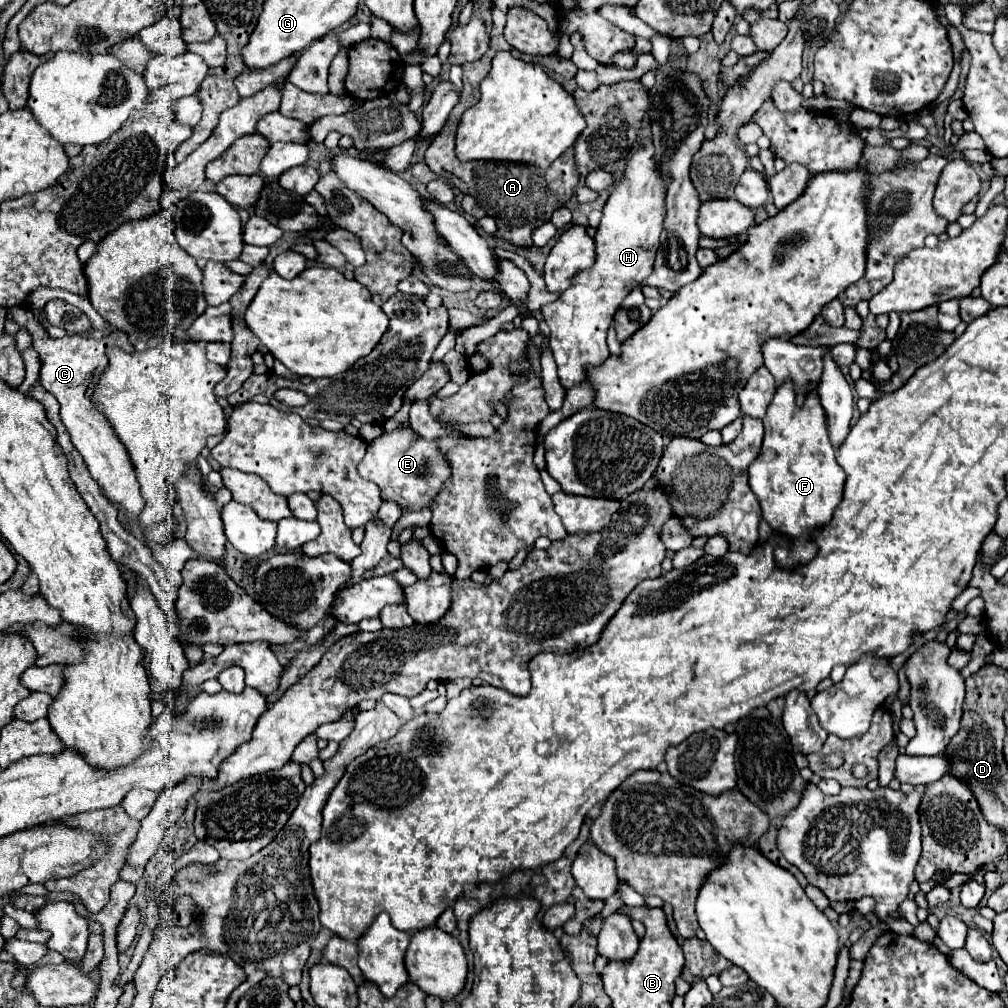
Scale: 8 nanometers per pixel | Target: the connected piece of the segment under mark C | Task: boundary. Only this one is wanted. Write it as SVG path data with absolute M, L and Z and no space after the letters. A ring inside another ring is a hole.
M14 306L10 312L10 318L16 320L20 326L26 326L32 334L32 346L40 356L40 384L52 392L60 402L60 418L70 434L70 440L74 448L80 452L84 462L88 464L88 470L92 478L102 486L106 496L112 502L118 502L126 508L128 520L136 520L136 516L144 508L144 498L140 494L140 484L134 476L132 462L128 458L128 452L124 444L114 434L108 420L96 412L94 404L86 398L86 388L94 378L94 372L102 372L108 368L108 356L106 348L122 348L126 352L136 352L134 346L128 342L128 336L124 332L112 332L108 338L78 338L78 336L64 336L64 338L50 338L46 328L36 320L30 308Z

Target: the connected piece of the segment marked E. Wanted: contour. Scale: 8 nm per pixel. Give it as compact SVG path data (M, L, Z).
M410 426L382 432L376 440L372 440L364 460L358 464L358 472L362 478L378 484L382 498L396 502L402 512L420 512L424 508L432 508L442 484L452 474L450 460L440 452L438 440L426 440Z

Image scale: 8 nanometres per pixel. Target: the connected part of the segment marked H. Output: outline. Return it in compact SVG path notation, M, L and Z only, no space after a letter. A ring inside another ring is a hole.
M646 142L628 162L624 176L614 184L612 194L602 210L602 220L594 236L596 264L578 272L574 284L558 296L556 302L540 308L550 326L550 348L558 364L558 376L566 390L588 380L588 368L600 366L608 356L606 334L622 300L642 280L650 276L658 238L664 220L666 184L654 168L654 146Z

